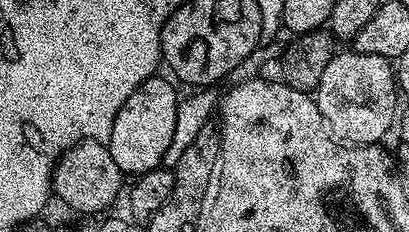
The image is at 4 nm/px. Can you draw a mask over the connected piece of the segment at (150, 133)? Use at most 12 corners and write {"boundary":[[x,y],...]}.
{"boundary":[[144,82],[116,114],[107,146],[125,175],[162,164],[179,95]]}

